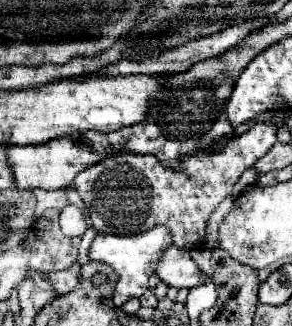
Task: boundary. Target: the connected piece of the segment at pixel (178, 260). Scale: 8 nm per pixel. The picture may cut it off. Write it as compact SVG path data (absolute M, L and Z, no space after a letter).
M168 247L168 251L164 251L160 263L158 263L158 271L156 275L160 277L160 281L164 281L170 287L196 287L200 283L206 283L208 277L202 273L202 269L196 265L196 261L192 259L190 251L186 249L178 249L178 247Z

